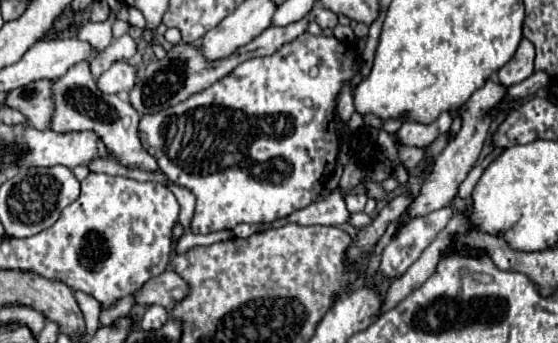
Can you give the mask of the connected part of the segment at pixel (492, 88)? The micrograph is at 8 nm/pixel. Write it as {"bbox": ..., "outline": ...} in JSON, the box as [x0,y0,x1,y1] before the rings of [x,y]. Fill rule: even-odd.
{"bbox":[407,79,507,221],"outline":[[[487,79],[487,83],[485,83],[479,91],[475,91],[475,93],[471,95],[471,99],[469,99],[463,107],[451,111],[455,117],[461,119],[463,127],[461,127],[461,131],[457,133],[457,137],[455,137],[453,141],[449,141],[449,145],[441,151],[441,155],[435,157],[433,169],[431,169],[431,173],[425,177],[425,185],[423,185],[419,197],[413,199],[413,203],[411,203],[407,221],[409,221],[411,217],[415,217],[415,215],[427,215],[427,213],[437,211],[437,209],[441,209],[441,207],[447,207],[447,205],[453,201],[453,197],[457,195],[459,183],[465,179],[465,175],[469,173],[469,169],[475,165],[475,161],[477,161],[477,157],[479,157],[479,153],[481,153],[483,141],[485,141],[485,137],[489,135],[489,127],[491,127],[491,123],[493,123],[493,117],[485,117],[485,109],[493,109],[493,105],[497,105],[497,101],[501,101],[501,97],[505,97],[505,89],[507,89],[507,87],[501,85],[499,81]]]}

